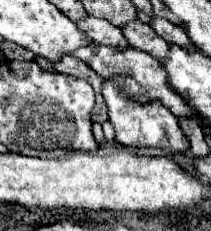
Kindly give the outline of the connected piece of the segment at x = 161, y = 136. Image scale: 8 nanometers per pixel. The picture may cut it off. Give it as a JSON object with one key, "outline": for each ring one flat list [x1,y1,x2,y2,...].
{"outline":[[124,77,124,81,116,81,116,79,106,79,104,81,104,99,108,105,108,121,114,125,116,131,116,141,124,147,160,147,160,149,168,149,170,153,186,153,190,149,188,137,182,133,178,119,164,109,164,105,160,103,136,103,134,99,124,97,126,93,140,93,140,87,136,85,136,81,132,81,130,77]]}

